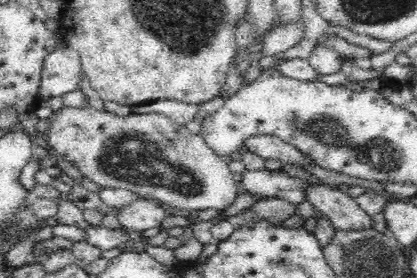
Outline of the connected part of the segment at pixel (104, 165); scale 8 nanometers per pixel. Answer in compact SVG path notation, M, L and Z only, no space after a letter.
M87 103L83 108L73 108L63 105L56 110L49 121L46 141L73 162L82 176L100 188L121 188L134 192L139 198L161 200L165 204L183 210L215 210L223 211L237 198L238 184L233 179L233 172L227 161L217 156L209 148L200 134L191 134L186 126L173 123L165 114L148 110L136 109L127 116L118 116L107 109L98 110Z

